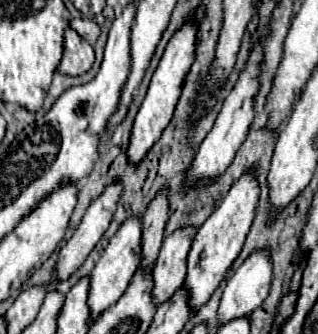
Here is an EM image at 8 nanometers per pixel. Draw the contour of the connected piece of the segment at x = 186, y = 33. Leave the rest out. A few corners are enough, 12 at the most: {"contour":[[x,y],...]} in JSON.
{"contour":[[189,17],[169,39],[135,117],[129,161],[161,137],[197,49]]}

